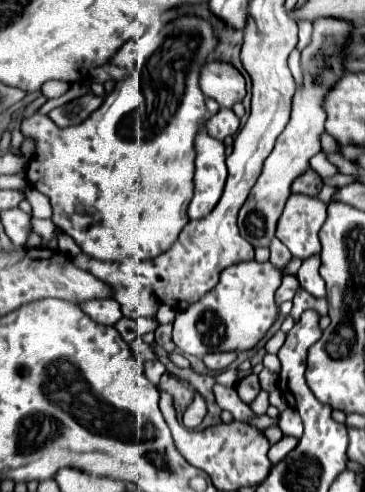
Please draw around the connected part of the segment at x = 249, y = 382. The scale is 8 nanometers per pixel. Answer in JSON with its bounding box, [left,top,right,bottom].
[238,375,260,403]

